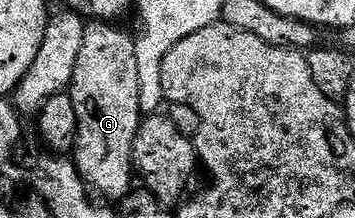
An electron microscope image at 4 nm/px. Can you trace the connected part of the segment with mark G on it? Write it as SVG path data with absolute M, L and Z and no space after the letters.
M95 20L85 32L85 44L77 55L77 68L73 68L73 80L69 93L76 109L76 132L73 161L84 181L92 191L100 190L107 198L122 200L131 193L133 163L135 161L135 137L145 111L141 104L141 76L137 72L137 48L135 38L107 20Z

